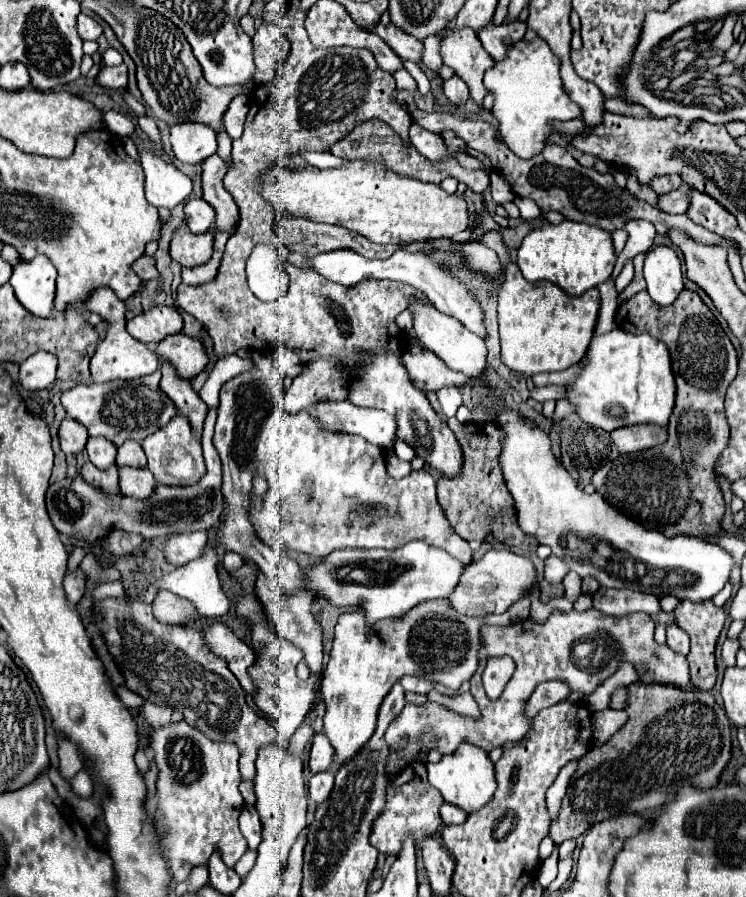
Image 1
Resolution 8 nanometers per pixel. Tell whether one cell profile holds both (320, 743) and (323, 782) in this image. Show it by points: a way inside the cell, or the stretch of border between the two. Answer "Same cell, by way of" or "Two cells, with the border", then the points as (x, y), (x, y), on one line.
Two cells, with the border (309, 774), (318, 774), (319, 772), (326, 772), (329, 770)

